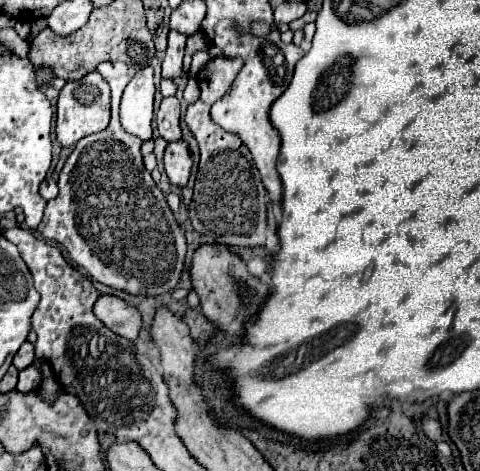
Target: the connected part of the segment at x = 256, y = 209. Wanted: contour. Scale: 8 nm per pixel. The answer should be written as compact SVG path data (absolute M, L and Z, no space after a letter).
M215 56L197 74L201 96L193 104L189 104L185 112L185 122L199 142L201 150L193 200L189 204L189 218L195 232L211 238L217 244L255 248L265 246L267 230L267 202L261 176L255 168L249 148L241 142L241 138L225 132L209 116L209 108L219 100L219 94L225 94L231 88L231 82L237 78L241 68L241 58Z

